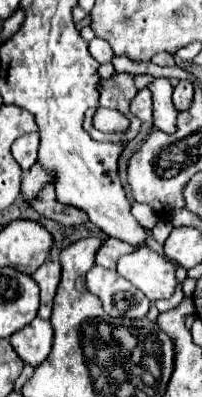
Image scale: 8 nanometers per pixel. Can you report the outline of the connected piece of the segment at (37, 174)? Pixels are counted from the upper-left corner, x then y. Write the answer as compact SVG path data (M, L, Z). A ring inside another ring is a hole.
M35 163L27 173L23 173L23 183L21 183L21 195L23 201L29 203L31 199L37 197L37 193L41 191L41 187L45 183L51 183L51 177L41 169L39 163ZM31 195L31 197L29 197Z

